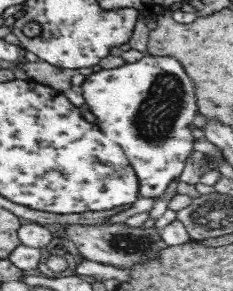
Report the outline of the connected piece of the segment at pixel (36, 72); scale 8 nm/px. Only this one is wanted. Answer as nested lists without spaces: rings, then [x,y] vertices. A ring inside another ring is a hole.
[[[39,59],[37,62],[26,61],[22,65],[23,71],[29,75],[30,79],[45,84],[57,91],[68,92],[76,89],[71,83],[71,78],[77,73],[57,66],[53,66],[44,60]]]

